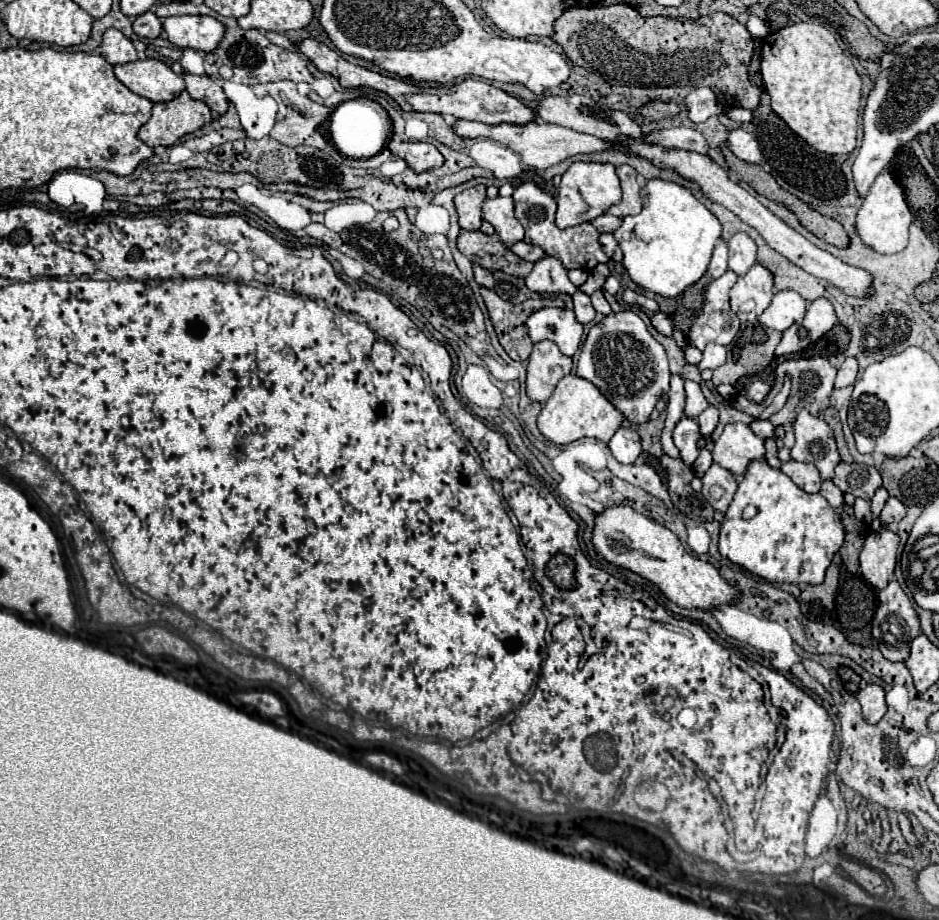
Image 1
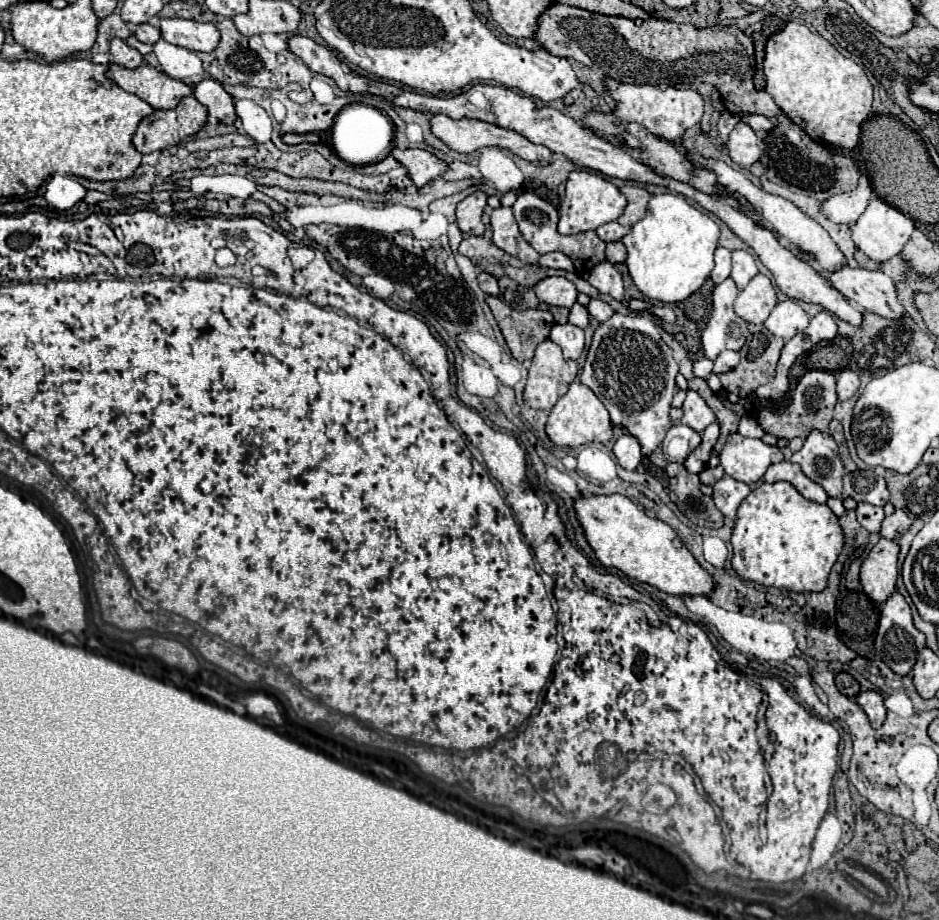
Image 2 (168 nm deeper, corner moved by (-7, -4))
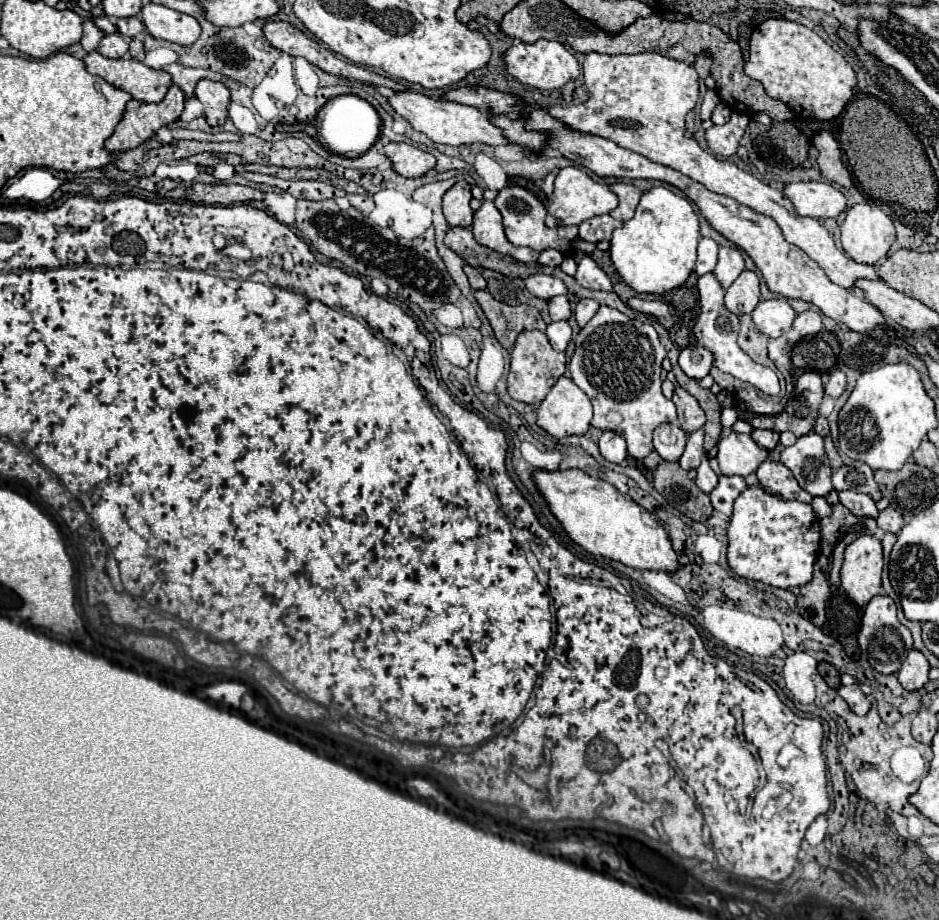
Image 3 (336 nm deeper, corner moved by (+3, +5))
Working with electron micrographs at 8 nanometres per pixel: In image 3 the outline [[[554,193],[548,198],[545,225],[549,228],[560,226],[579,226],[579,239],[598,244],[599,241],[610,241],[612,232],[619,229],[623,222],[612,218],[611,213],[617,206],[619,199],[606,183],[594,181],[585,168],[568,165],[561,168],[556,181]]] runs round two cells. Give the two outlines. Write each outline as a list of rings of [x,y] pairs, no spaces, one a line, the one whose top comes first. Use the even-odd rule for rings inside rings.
[[[568,165],[561,168],[556,181],[554,181],[554,193],[548,198],[547,215],[545,225],[549,228],[560,226],[580,226],[580,223],[611,213],[617,206],[619,199],[606,183],[600,180],[594,181],[585,168]]]
[[[609,214],[586,219],[579,226],[579,239],[598,244],[599,241],[610,241],[612,232],[619,229],[623,222],[612,218]]]

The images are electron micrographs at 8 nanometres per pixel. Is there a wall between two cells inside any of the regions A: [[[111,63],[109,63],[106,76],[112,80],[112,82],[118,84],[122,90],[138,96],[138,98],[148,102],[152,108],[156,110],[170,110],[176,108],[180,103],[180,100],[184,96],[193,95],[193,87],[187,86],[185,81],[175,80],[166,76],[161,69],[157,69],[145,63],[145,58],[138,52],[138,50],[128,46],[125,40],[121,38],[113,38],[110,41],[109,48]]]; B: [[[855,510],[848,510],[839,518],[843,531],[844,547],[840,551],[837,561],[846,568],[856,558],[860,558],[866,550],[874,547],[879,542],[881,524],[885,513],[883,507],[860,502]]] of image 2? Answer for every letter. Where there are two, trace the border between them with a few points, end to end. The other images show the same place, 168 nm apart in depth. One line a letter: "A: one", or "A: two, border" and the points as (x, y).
A: two, border (111, 63), (118, 63), (128, 68), (144, 63)
B: two, border (855, 510), (857, 521), (869, 531), (878, 533)

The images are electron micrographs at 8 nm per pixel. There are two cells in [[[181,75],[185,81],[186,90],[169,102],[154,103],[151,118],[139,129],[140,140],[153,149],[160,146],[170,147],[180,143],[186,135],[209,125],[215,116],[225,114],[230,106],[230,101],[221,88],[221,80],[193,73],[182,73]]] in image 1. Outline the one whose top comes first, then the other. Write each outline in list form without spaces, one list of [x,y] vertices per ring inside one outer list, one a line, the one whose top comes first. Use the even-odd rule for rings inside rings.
[[[193,73],[181,75],[191,98],[205,102],[215,116],[222,116],[227,112],[230,101],[221,88],[221,80]]]
[[[183,90],[179,96],[169,102],[154,103],[152,107],[151,118],[139,129],[138,137],[143,140],[147,146],[170,147],[181,142],[182,138],[191,134],[206,125],[214,119],[211,109],[202,100],[194,100],[189,92]]]

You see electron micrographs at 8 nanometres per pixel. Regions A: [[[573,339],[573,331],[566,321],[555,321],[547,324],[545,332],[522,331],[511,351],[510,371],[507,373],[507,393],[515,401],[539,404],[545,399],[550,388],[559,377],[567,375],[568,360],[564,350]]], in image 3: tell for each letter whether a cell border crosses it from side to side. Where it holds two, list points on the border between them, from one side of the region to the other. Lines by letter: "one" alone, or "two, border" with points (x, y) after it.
A: two, border (545, 331), (549, 344), (555, 350), (563, 352)

